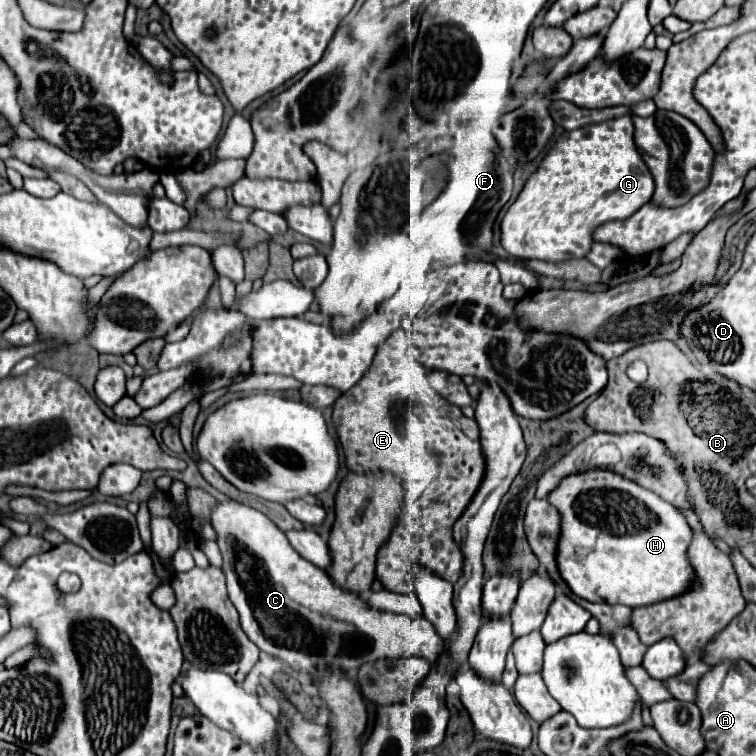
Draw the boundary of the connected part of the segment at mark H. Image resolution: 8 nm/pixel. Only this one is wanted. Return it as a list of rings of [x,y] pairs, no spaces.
[[[584,472],[568,476],[548,496],[562,514],[562,536],[558,552],[558,568],[572,592],[588,602],[624,604],[630,608],[658,604],[686,594],[698,582],[696,570],[688,558],[688,544],[692,542],[692,530],[686,516],[664,502],[658,494],[638,486],[632,480],[624,480],[614,472]]]

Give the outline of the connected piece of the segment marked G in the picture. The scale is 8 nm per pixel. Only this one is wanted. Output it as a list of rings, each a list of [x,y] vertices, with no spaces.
[[[630,116],[564,132],[554,148],[540,162],[538,170],[528,178],[520,196],[502,218],[502,246],[510,256],[522,260],[538,258],[548,262],[562,262],[570,258],[584,258],[594,244],[594,232],[598,226],[610,220],[630,218],[652,198],[652,192],[654,180],[634,146],[634,124]]]

